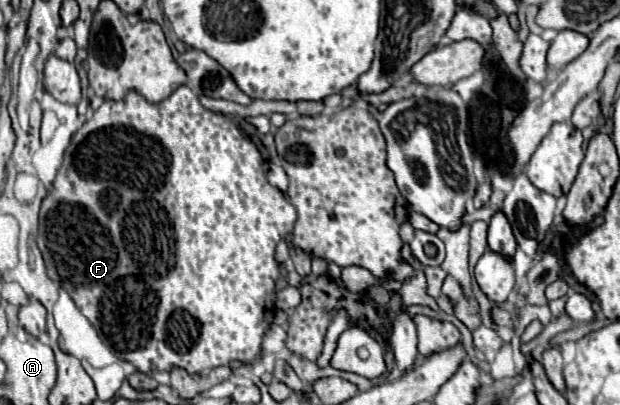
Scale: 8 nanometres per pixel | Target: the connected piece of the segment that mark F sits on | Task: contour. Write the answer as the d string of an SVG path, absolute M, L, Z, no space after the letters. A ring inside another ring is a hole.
M184 84L187 87L178 87L162 103L148 103L136 91L130 91L122 101L104 101L100 109L94 111L92 119L74 133L64 153L64 163L52 183L52 191L48 191L40 209L38 247L44 255L48 277L52 281L58 277L76 307L94 325L100 339L114 351L114 355L132 363L146 375L152 375L152 365L158 371L182 367L188 373L200 373L204 369L230 365L232 361L248 363L260 355L260 343L274 311L268 297L274 297L274 285L280 275L278 263L274 261L274 249L278 241L292 231L296 221L296 209L280 189L268 183L262 155L250 137L244 135L232 119L204 109L187 84Z

